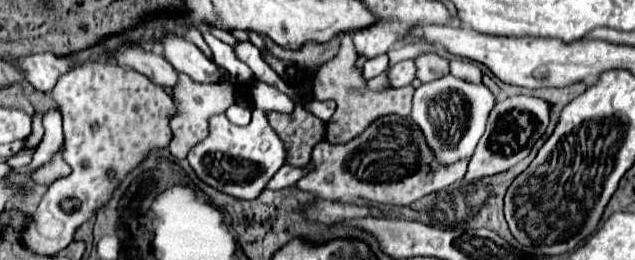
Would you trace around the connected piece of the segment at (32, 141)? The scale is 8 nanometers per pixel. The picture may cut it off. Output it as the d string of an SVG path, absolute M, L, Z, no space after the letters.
M43 113L33 115L33 131L25 137L23 149L35 149L43 139Z

